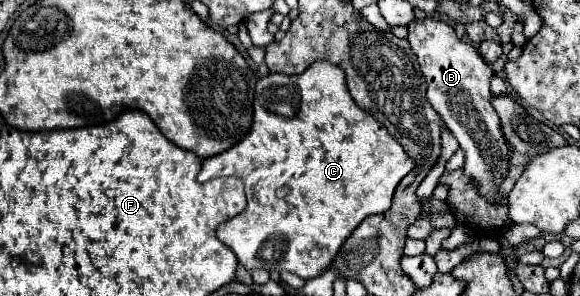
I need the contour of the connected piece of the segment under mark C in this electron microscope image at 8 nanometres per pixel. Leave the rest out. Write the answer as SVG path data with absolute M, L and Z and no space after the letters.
M316 61L300 75L268 73L258 81L250 133L232 149L204 159L198 181L206 183L220 175L236 175L244 181L248 207L216 231L218 239L234 251L240 265L248 271L290 271L302 279L312 279L330 267L342 243L366 217L390 209L396 185L412 169L410 155L378 119L370 117L350 97L342 69Z

